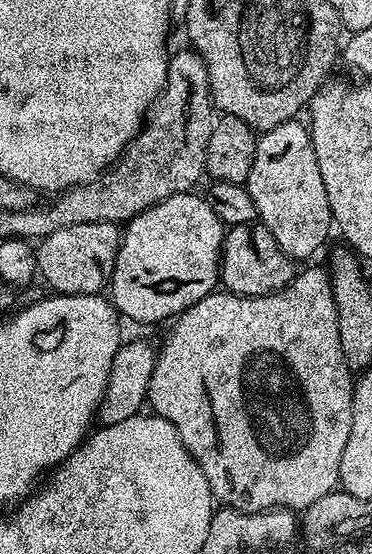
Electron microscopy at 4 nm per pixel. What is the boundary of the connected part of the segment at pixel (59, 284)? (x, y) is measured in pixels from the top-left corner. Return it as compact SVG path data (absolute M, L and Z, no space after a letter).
M78 223L46 235L35 246L36 268L53 294L100 295L109 288L120 248L121 226L117 223Z

